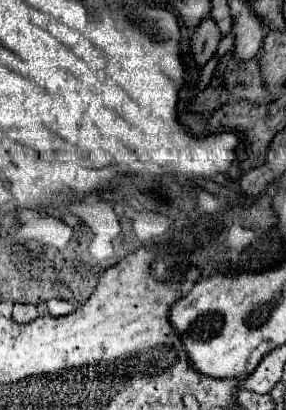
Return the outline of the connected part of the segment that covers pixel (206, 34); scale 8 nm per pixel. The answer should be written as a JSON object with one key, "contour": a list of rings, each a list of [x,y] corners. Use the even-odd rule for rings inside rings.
{"contour":[[[210,17],[196,27],[196,33],[192,35],[192,55],[200,67],[204,67],[206,61],[216,53],[220,39],[222,33],[218,31],[218,25],[214,25]]]}

